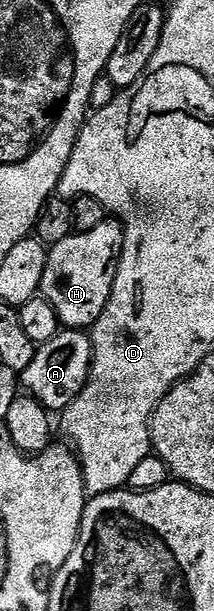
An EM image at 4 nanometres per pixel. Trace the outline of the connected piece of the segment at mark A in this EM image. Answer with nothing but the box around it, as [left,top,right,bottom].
[20,329,93,412]

